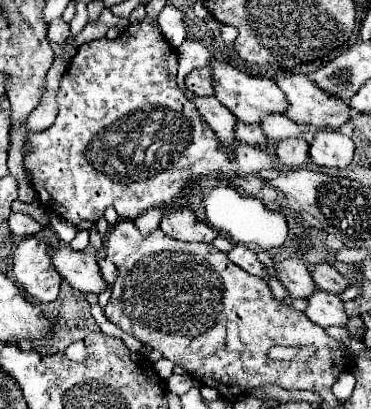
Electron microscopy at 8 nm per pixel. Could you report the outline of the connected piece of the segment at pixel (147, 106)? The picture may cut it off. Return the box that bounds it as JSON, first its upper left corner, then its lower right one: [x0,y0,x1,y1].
[25,20,275,224]

